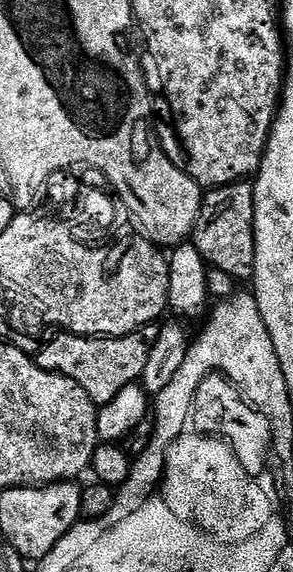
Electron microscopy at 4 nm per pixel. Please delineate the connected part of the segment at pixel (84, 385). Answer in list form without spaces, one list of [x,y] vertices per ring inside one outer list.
[[[151,325],[133,331],[131,335],[112,335],[109,337],[91,337],[58,333],[55,339],[43,342],[36,352],[36,362],[40,369],[68,377],[88,393],[96,405],[112,401],[120,389],[135,386],[141,380],[149,351],[157,339],[159,328]]]

